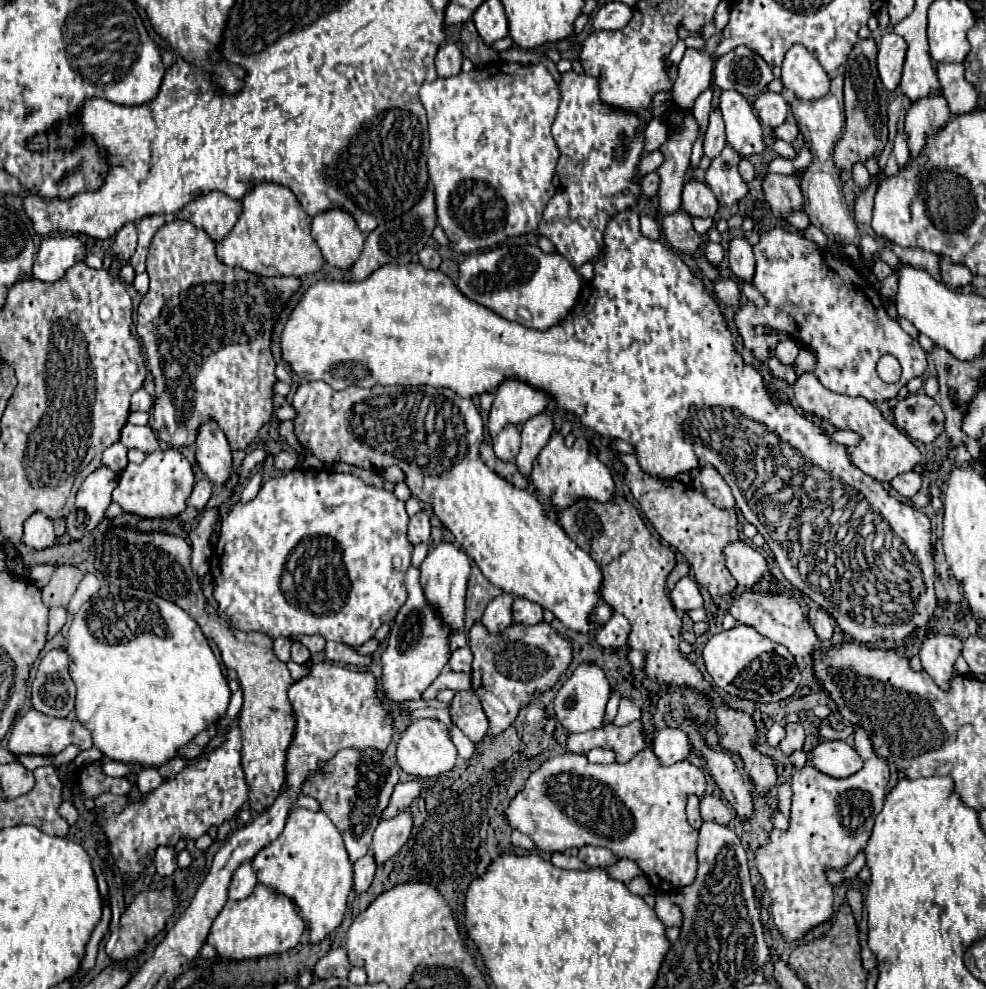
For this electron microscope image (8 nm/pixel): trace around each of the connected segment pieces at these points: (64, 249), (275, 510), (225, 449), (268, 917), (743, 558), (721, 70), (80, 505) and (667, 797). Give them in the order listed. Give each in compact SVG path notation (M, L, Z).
M75 236L45 238L35 256L33 276L37 276L39 280L45 280L45 282L57 282L57 280L61 280L61 276L65 276L65 272L73 264L85 260L85 256L87 256L87 250L85 250L83 242Z
M289 470L277 478L267 480L259 494L251 502L237 502L227 518L221 522L219 530L219 540L215 544L213 556L209 560L211 574L215 580L215 600L219 602L219 610L227 616L227 620L243 630L243 632L263 632L269 638L277 636L297 636L297 634L321 634L325 640L335 640L343 642L349 646L361 646L367 640L375 638L375 632L383 622L391 622L399 608L407 600L405 592L405 572L411 564L411 554L413 554L413 544L409 544L407 538L407 512L405 512L405 502L395 498L393 492L387 490L377 490L373 486L367 486L363 480L351 476L351 474L339 474L339 472L329 472L329 470L313 470L313 472L303 472L303 470Z
M207 422L201 428L199 438L195 442L195 452L197 464L209 476L209 480L219 488L225 486L233 472L231 450L225 434L219 430L215 422Z
M257 884L245 900L227 900L211 926L207 942L215 946L223 960L247 960L287 952L301 940L305 930L305 920L295 912L295 904L287 896Z
M741 538L725 546L725 566L737 584L745 588L751 588L767 572L765 556Z
M739 46L715 62L713 84L721 90L737 90L745 98L759 96L775 80L771 66L753 50Z
M99 466L91 472L77 492L75 510L67 516L65 526L71 540L81 540L85 532L93 532L103 520L111 504L111 492L117 486L117 472Z
M651 748L637 752L625 764L591 764L583 754L563 754L547 760L533 772L513 802L507 808L509 824L515 830L531 836L541 852L563 852L567 848L607 846L617 858L637 862L641 872L649 878L657 892L673 894L683 886L693 884L697 874L697 838L699 832L689 826L685 816L685 802L689 794L705 792L705 776L701 768L687 760L663 766Z

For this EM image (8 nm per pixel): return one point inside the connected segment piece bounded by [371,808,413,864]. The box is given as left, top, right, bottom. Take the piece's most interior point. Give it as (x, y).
(391, 834)

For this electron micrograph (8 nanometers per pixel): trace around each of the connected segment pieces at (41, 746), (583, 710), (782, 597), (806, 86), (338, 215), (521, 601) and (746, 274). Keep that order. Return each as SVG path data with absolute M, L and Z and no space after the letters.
M29 710L23 718L19 718L11 732L9 732L9 752L15 754L15 756L21 756L21 754L41 754L41 756L55 756L59 752L63 752L69 744L77 744L81 750L87 750L93 746L91 742L91 734L87 728L83 728L81 722L77 720L67 720L67 718L51 718L51 716L45 716L37 710Z
M581 662L555 696L555 716L569 732L595 730L603 724L609 692L611 692L611 686L609 686L605 672L593 662Z
M747 590L739 598L731 600L731 604L727 606L727 612L739 624L751 626L761 636L765 636L765 638L769 638L769 640L773 640L777 644L783 644L793 654L795 664L800 668L800 671L808 666L808 664L811 664L813 650L817 648L819 640L817 640L817 634L813 632L811 624L807 622L807 616L803 614L801 604L793 596L783 594L783 592L767 594L763 590Z
M801 44L787 50L781 80L801 100L817 100L829 92L829 76L819 60Z
M327 210L323 214L317 214L313 218L313 226L311 226L311 236L313 240L317 242L317 246L321 248L323 252L323 258L335 266L335 268L351 268L353 262L359 258L361 250L363 250L363 242L365 242L365 236L361 234L359 226L355 224L355 220L343 212L343 210Z
M515 598L513 620L523 622L523 624L539 624L543 622L543 608L527 598Z
M733 238L729 242L729 250L727 250L727 258L729 258L729 268L731 272L745 280L751 282L753 272L755 272L755 258L753 258L753 246L749 244L747 238Z

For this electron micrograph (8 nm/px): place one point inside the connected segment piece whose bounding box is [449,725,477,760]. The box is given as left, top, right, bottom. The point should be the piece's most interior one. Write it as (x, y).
(465, 747)

